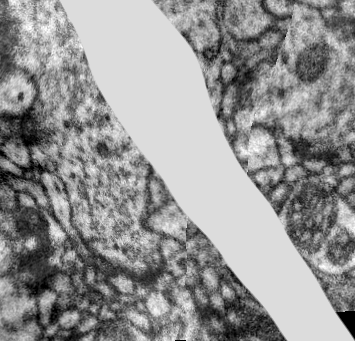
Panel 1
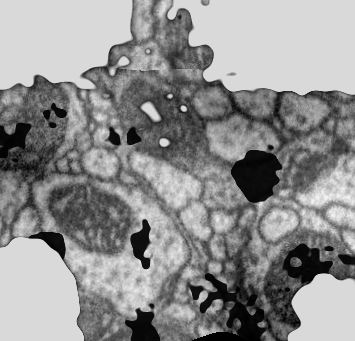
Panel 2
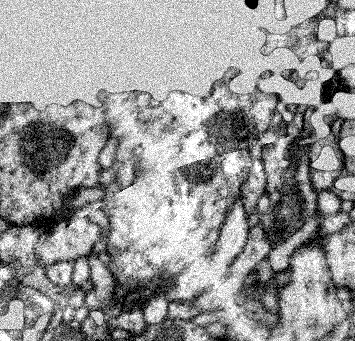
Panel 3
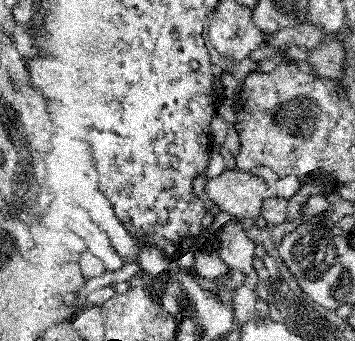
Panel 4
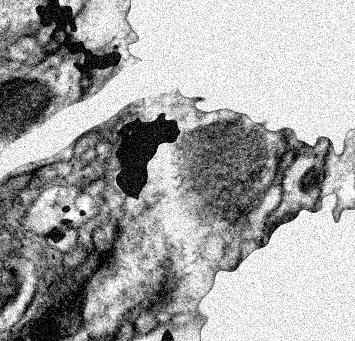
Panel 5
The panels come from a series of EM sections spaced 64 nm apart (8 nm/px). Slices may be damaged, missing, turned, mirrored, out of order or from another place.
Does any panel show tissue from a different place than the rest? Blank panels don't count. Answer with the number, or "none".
2

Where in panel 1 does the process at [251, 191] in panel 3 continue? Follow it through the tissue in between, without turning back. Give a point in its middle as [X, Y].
[16, 151]

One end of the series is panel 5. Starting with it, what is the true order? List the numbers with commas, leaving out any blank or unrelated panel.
5, 3, 4, 1

